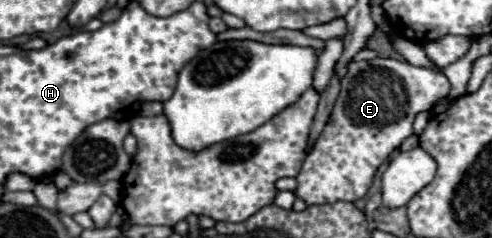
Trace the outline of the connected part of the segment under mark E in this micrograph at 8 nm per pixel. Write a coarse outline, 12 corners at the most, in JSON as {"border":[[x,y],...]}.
{"border":[[351,62],[297,174],[307,204],[355,202],[449,80]]}

